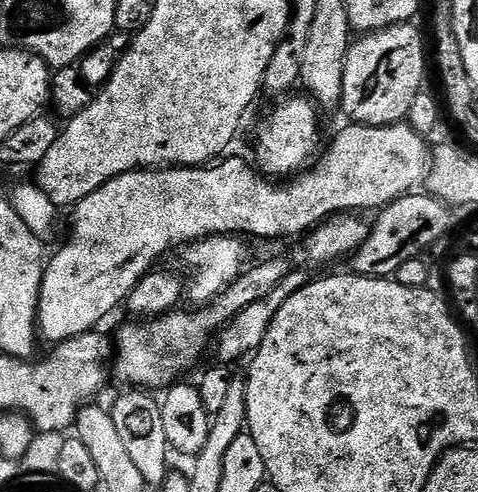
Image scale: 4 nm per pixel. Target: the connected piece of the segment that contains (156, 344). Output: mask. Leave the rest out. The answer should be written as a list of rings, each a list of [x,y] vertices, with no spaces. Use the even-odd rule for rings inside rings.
[[[273,257],[270,261],[263,262],[262,265],[255,265],[246,268],[241,277],[235,283],[231,283],[231,287],[224,289],[213,301],[200,307],[189,307],[186,313],[174,311],[152,319],[137,319],[129,323],[133,325],[123,326],[118,331],[117,337],[115,336],[115,360],[111,365],[112,376],[116,380],[118,377],[125,387],[140,387],[146,391],[158,391],[157,389],[161,388],[164,390],[174,384],[180,378],[177,377],[180,373],[187,372],[208,349],[210,352],[217,334],[228,321],[235,319],[235,315],[239,315],[239,311],[243,311],[243,307],[248,307],[251,303],[263,299],[263,295],[270,293],[291,271],[291,264],[289,265],[289,261],[285,257]]]

